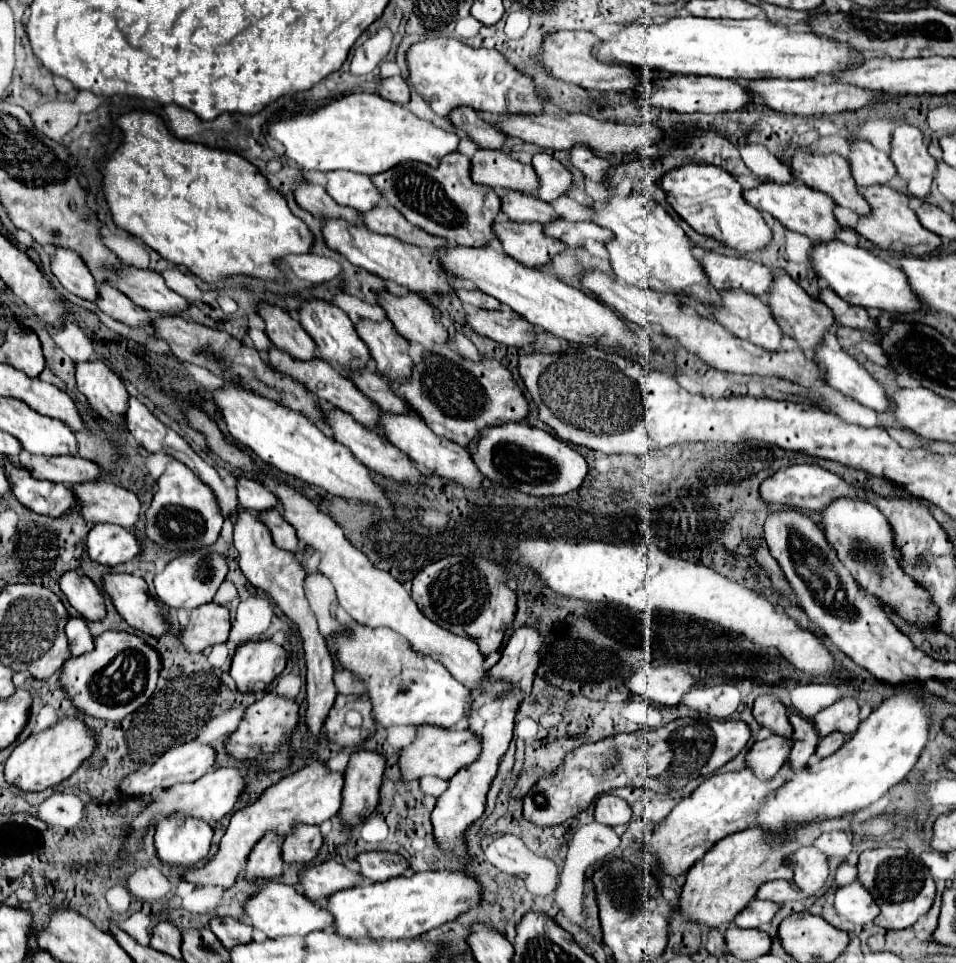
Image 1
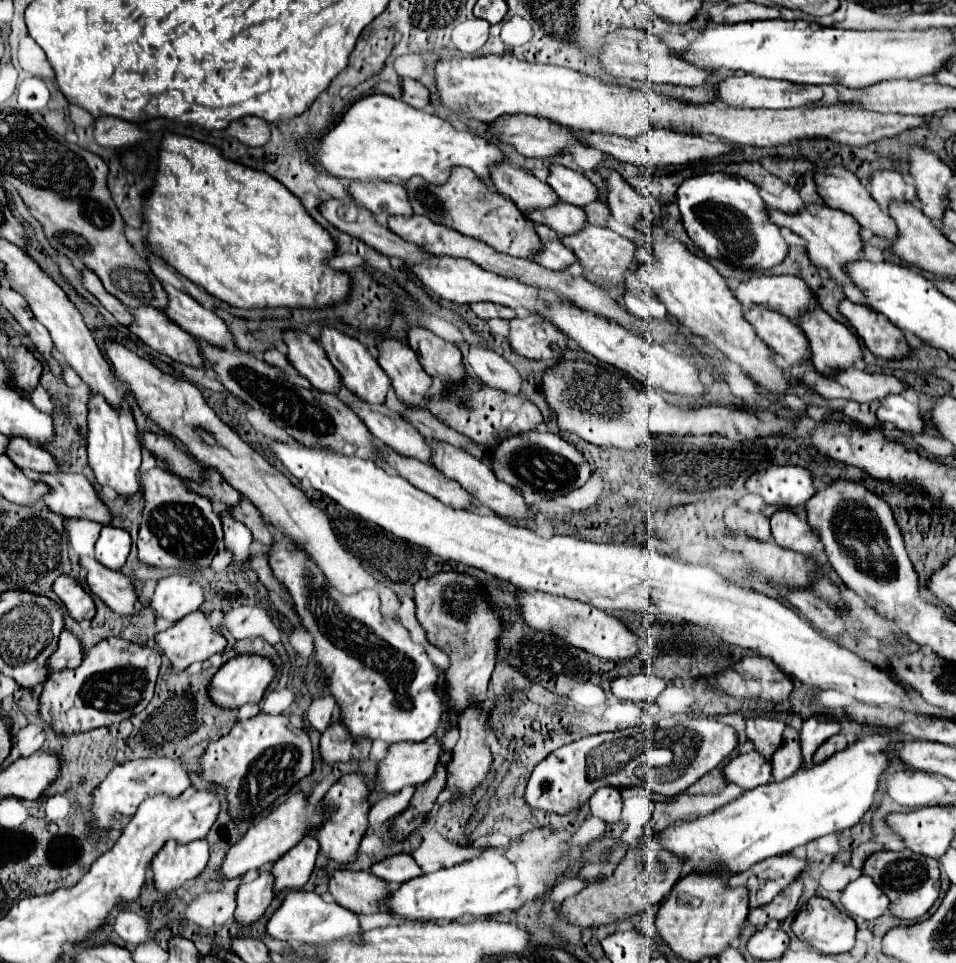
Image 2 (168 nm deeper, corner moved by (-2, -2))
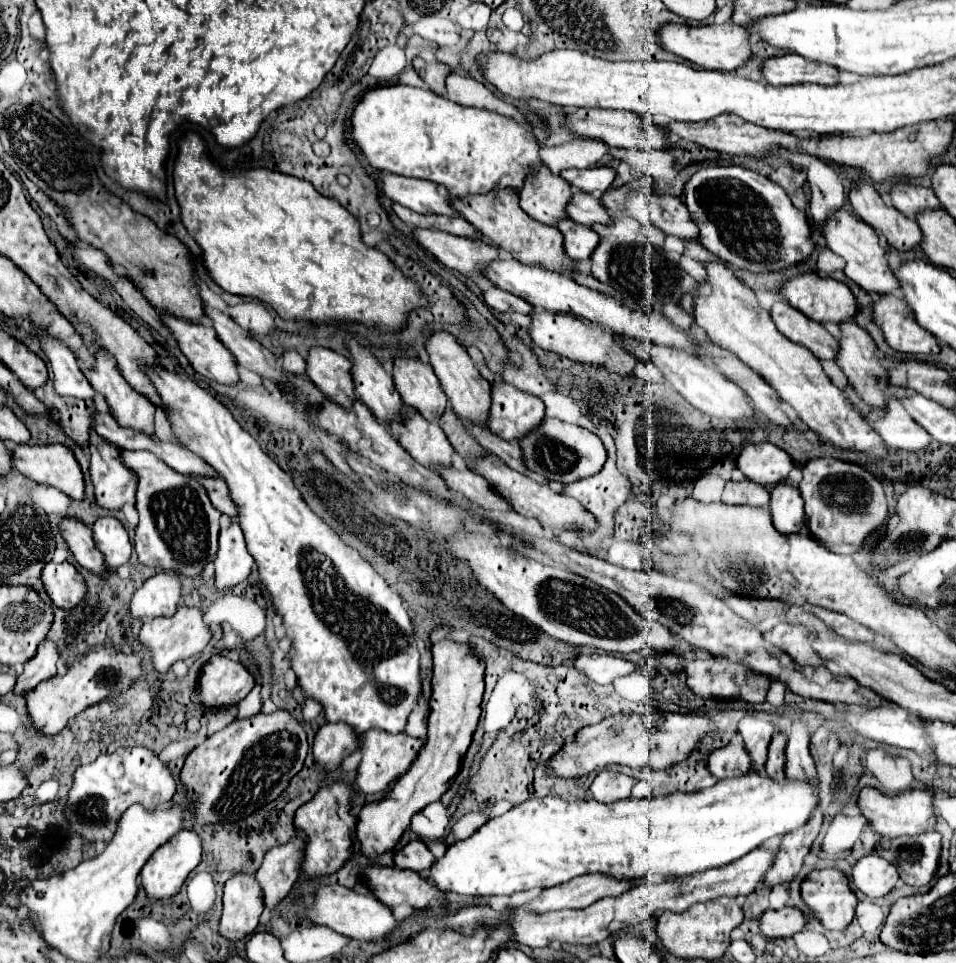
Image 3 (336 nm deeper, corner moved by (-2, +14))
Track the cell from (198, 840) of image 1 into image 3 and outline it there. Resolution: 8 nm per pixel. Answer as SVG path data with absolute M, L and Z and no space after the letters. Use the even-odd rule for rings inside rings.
M181 830L179 836L173 836L167 844L163 844L159 850L153 852L153 856L147 860L147 864L141 868L139 876L141 876L141 886L147 894L149 902L159 902L165 898L175 896L183 882L187 880L189 872L201 862L201 840L195 832L189 830Z

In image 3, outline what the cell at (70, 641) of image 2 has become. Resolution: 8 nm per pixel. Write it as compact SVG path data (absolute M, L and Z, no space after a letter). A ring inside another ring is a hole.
M45 640L43 644L39 644L37 654L33 660L29 660L23 668L23 672L17 678L17 684L13 688L15 694L27 694L31 692L39 682L53 678L57 674L55 664L59 660L59 650L55 648L53 642Z

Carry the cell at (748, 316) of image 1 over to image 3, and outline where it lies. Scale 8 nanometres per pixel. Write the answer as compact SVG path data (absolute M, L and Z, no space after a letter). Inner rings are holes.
M777 300L773 304L771 318L777 324L779 332L791 342L805 346L819 360L835 360L839 352L839 342L827 332L823 324L807 318L803 312L783 300Z

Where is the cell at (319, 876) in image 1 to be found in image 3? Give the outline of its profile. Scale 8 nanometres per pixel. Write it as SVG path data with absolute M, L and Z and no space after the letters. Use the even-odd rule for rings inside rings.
M371 866L365 870L365 882L387 906L407 902L417 910L425 910L433 900L445 900L445 892L439 892L431 880L411 870Z

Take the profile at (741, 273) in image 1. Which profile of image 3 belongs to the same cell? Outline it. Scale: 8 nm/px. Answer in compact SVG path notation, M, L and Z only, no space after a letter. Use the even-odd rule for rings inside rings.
M799 274L799 276L789 278L781 286L781 294L791 306L805 312L805 316L809 316L811 320L817 320L817 322L823 322L823 324L841 326L845 322L853 322L853 318L859 312L857 300L855 300L855 296L853 296L853 292L849 290L847 284L833 280L833 278L821 278L817 274Z

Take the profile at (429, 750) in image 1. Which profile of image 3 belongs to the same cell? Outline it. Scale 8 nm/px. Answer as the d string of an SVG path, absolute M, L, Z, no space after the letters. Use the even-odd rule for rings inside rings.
M371 730L371 732L365 732L363 736L359 736L361 762L359 762L357 778L355 778L357 792L375 794L375 792L387 790L393 780L397 780L399 776L403 776L409 770L409 766L417 758L421 746L423 746L423 740L411 738L407 734L389 734L389 732Z

